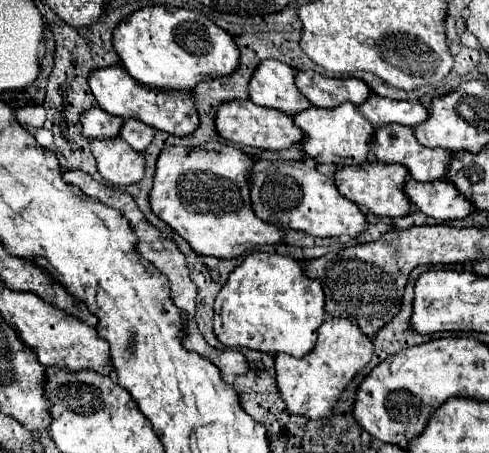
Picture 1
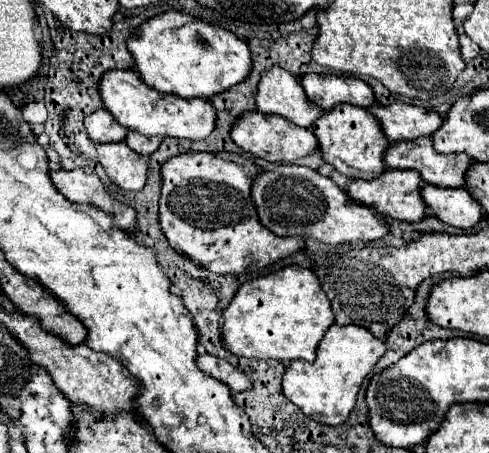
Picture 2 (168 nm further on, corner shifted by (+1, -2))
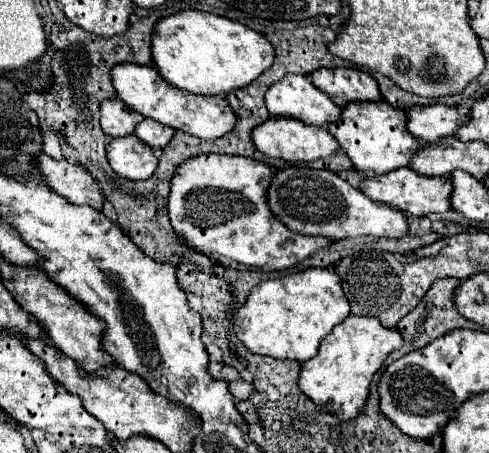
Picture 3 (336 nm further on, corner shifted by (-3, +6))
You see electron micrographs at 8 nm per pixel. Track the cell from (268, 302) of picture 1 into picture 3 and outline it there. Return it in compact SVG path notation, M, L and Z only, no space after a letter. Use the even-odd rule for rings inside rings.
M306 268L254 286L236 312L236 336L254 354L306 362L318 354L320 340L348 314L350 304L344 298L340 278L326 268Z

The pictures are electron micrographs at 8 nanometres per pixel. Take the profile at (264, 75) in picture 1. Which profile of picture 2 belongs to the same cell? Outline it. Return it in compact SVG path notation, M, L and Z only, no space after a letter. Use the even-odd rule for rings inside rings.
M272 68L260 80L256 106L262 114L282 116L302 128L310 128L324 110L318 108L304 92L302 84L282 68Z

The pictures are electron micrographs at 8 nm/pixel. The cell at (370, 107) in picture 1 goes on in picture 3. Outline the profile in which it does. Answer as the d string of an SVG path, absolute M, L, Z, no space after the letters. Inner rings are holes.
M446 104L412 106L408 110L408 130L420 142L438 142L440 136L454 134L466 120L468 116L460 116L454 106Z

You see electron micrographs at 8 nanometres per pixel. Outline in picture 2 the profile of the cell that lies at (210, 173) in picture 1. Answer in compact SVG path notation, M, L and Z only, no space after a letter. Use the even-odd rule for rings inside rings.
M230 152L180 154L162 168L160 226L170 246L216 274L246 274L304 248L304 238L280 238L258 220L250 188L258 168Z

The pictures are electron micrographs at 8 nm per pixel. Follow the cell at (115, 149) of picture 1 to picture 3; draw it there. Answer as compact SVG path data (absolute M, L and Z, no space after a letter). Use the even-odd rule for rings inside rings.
M134 134L124 138L112 138L106 146L108 162L120 178L128 180L146 180L154 174L158 160L152 148L140 142Z

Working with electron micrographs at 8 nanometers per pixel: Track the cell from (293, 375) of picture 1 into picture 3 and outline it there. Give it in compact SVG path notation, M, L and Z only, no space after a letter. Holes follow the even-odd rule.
M348 316L324 340L318 356L300 368L300 390L320 408L332 412L340 420L352 420L360 414L368 400L368 386L374 372L384 364L386 356L404 344L396 328L384 328L380 320L368 316Z

